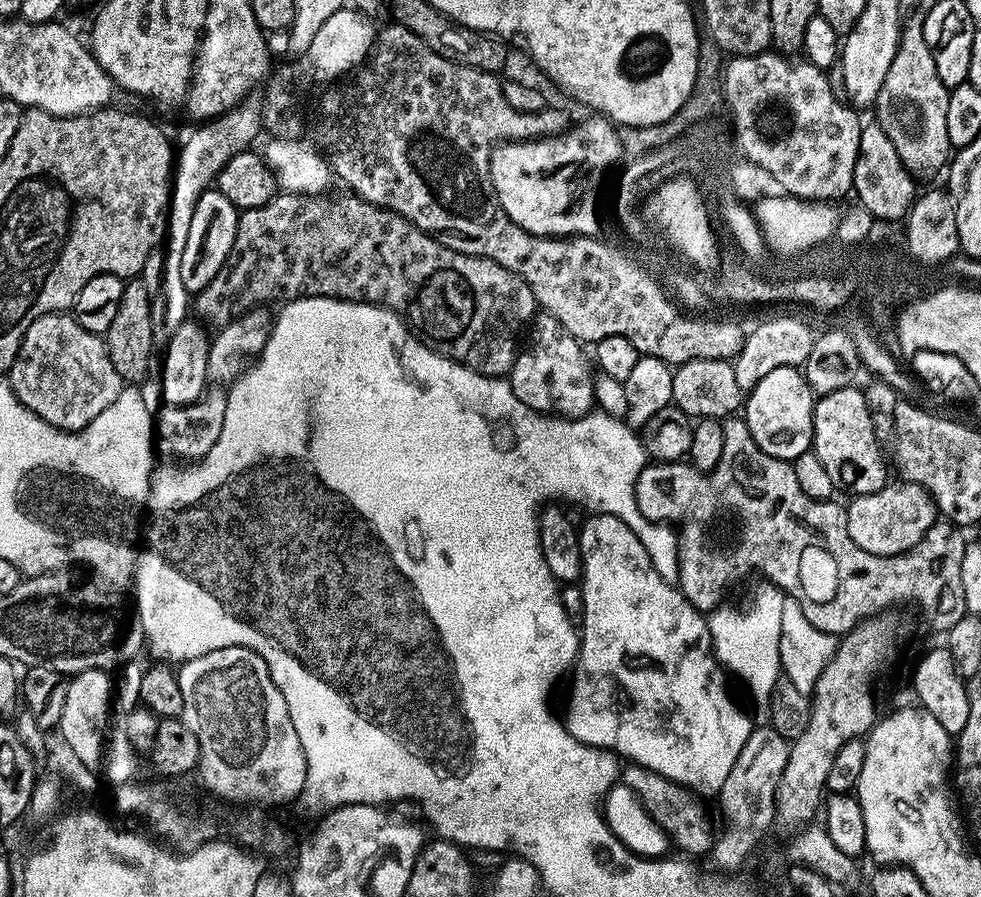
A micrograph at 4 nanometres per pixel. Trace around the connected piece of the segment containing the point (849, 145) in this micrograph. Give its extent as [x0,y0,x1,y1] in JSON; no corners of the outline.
[723,50,862,201]

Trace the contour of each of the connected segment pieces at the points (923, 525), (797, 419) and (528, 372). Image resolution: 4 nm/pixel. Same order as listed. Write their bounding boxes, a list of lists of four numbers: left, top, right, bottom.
[[845,481,938,556],[742,368,814,462],[508,312,595,416]]

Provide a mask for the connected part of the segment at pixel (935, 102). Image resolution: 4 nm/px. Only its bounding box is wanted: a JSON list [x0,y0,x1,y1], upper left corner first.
[874,15,950,177]

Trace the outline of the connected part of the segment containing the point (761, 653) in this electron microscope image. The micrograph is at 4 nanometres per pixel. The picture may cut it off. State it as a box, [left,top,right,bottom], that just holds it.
[707,582,785,702]

